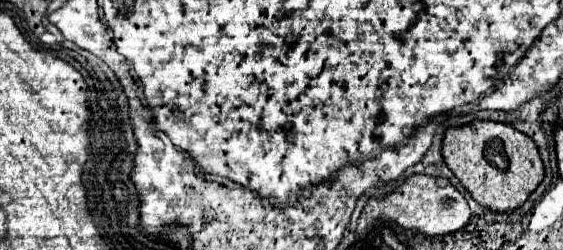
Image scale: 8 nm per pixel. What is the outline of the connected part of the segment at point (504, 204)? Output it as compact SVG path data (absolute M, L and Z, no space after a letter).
M473 120L465 126L449 128L443 136L443 158L449 170L463 182L471 196L499 212L519 208L543 180L543 162L537 144L523 132L503 122Z

